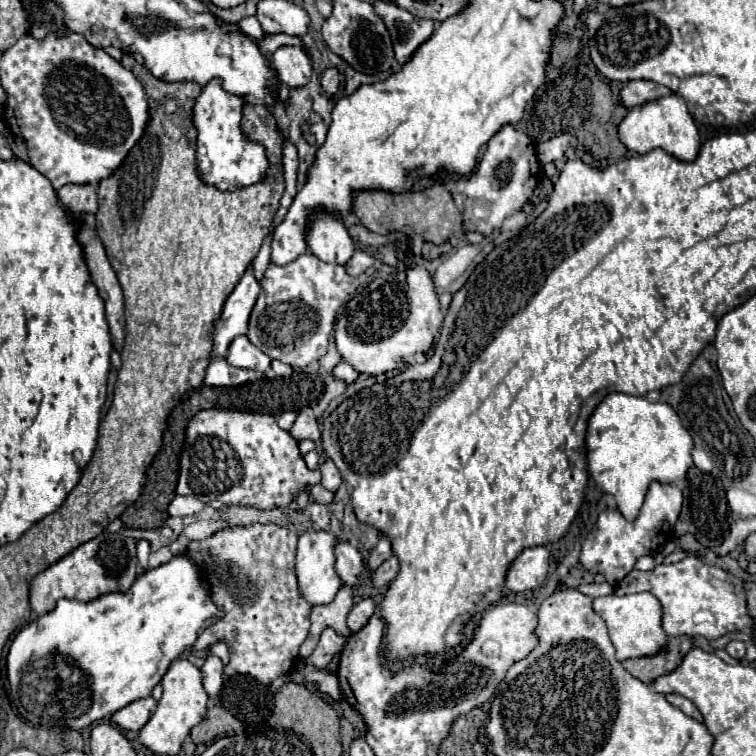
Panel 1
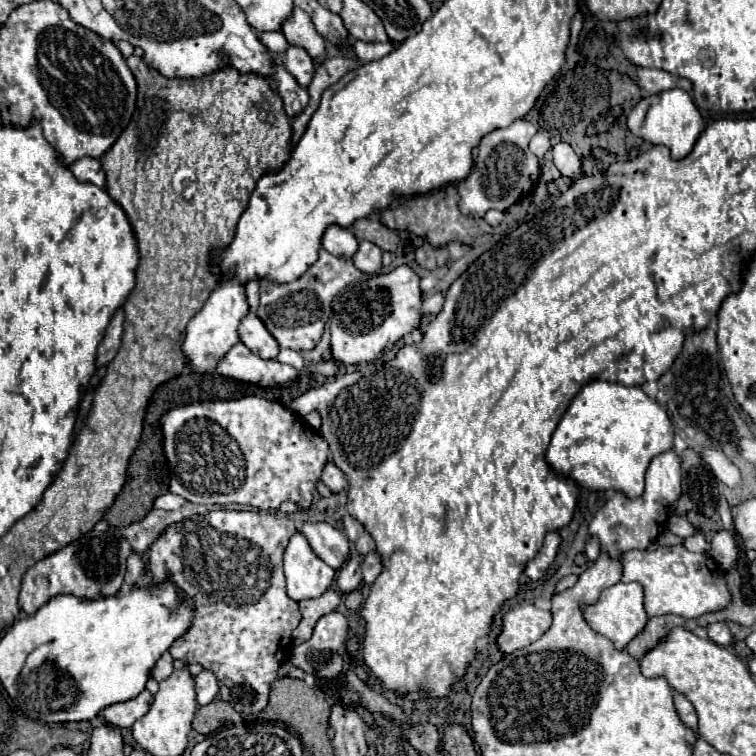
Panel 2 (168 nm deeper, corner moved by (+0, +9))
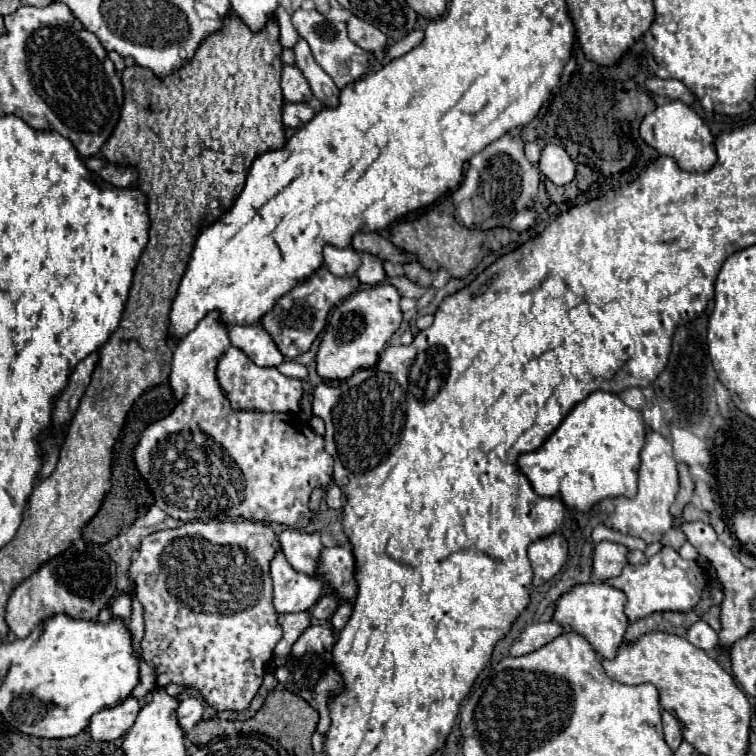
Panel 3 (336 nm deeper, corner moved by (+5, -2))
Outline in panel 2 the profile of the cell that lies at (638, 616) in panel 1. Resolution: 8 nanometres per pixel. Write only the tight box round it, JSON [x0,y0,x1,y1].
[582,581,648,649]

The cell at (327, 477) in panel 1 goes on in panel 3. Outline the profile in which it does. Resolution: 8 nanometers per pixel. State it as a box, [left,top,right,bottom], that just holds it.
[325,482,345,508]

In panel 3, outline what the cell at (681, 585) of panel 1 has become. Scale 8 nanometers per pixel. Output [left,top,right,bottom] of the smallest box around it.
[607,548,707,622]

